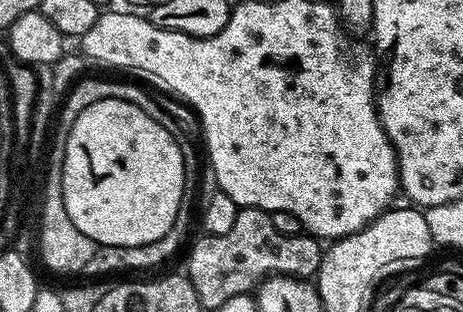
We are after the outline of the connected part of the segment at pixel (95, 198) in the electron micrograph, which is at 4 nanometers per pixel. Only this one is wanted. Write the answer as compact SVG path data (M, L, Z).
M106 98L104 101L94 102L86 110L82 110L78 114L77 120L73 122L73 128L69 132L69 137L66 138L61 188L66 211L82 234L92 239L99 246L106 248L139 250L147 243L157 242L174 226L175 219L178 217L179 203L182 202L182 196L186 191L184 187L184 155L178 142L170 134L168 125L159 124L154 118L150 118L150 114L146 114L146 110L138 110L138 106L134 106L134 102L122 102L118 98Z

